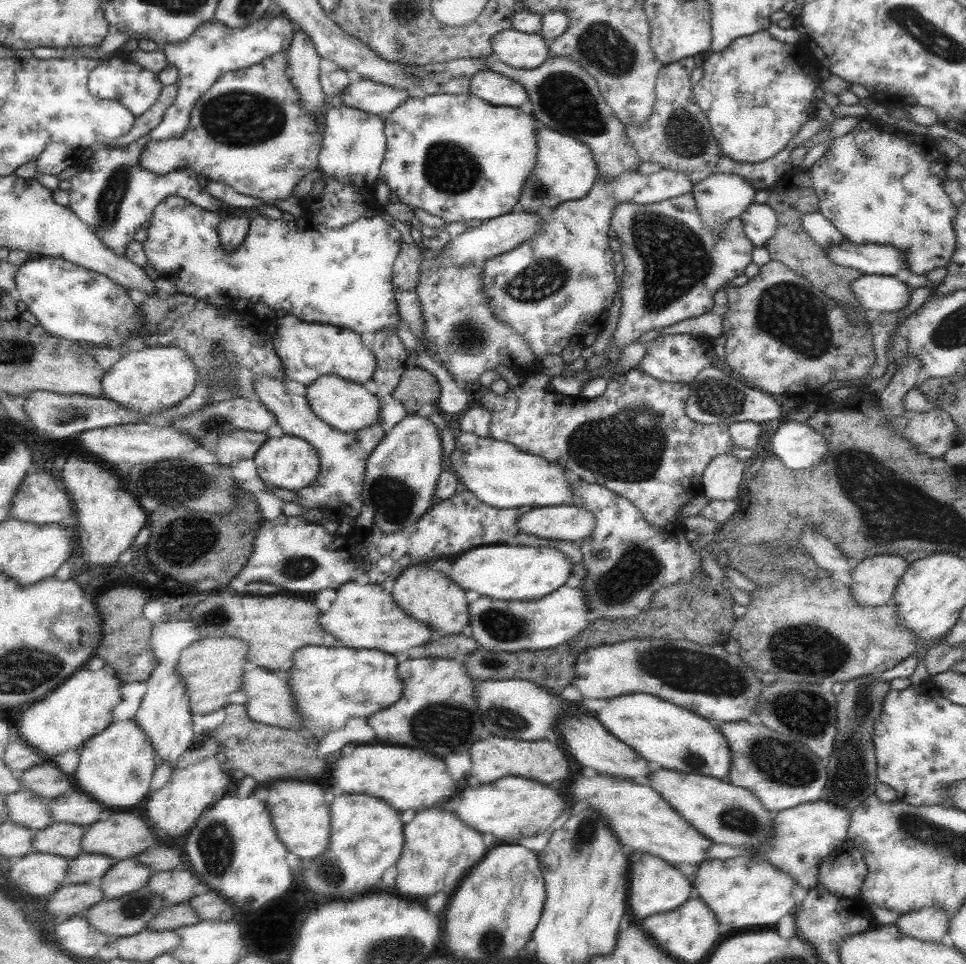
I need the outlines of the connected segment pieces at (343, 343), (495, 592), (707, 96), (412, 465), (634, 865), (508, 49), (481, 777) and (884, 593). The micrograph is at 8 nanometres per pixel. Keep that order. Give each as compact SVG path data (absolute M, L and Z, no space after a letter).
M285 316L283 320L275 322L273 350L285 368L285 380L295 380L305 388L319 376L339 376L355 384L373 380L375 372L373 352L361 344L355 332L343 328L305 324L295 316Z
M481 546L461 552L449 564L443 564L443 574L465 592L477 592L491 600L539 600L557 588L565 586L571 576L573 564L549 546Z
M767 30L755 32L751 36L741 36L723 48L721 52L711 52L707 60L703 60L703 78L693 84L693 96L697 106L707 116L711 126L711 134L717 140L717 146L723 156L745 162L745 164L759 164L785 148L785 144L799 132L803 124L815 118L815 96L813 90L819 86L811 76L809 70L809 56L805 54L803 46L789 46L773 40Z
M407 414L395 424L365 460L363 502L371 506L373 524L383 534L393 534L401 528L417 524L431 508L431 498L441 474L441 436L439 430L421 416Z
M639 854L639 856L641 858L637 862L631 860L629 878L627 878L627 902L629 902L629 910L635 920L643 920L659 912L675 910L677 906L685 904L685 900L693 896L691 882L675 866L655 856L647 856L647 854Z
M503 30L491 38L491 56L517 70L539 68L547 60L547 52L549 42L545 42L539 34Z
M489 736L483 742L475 742L469 748L469 754L471 754L469 778L477 778L481 784L495 782L497 778L519 776L519 778L529 778L529 780L543 782L545 786L549 786L549 782L565 780L565 778L569 778L569 774L575 772L569 768L571 760L559 742L557 744L549 744L545 740L521 742L521 740L511 740L511 738Z
M871 556L869 560L861 560L853 570L851 570L851 584L849 590L851 590L851 596L857 604L861 606L885 606L885 604L891 604L893 600L893 592L895 592L895 586L899 582L899 578L905 574L905 570L909 568L909 564L905 560L901 560L899 556Z

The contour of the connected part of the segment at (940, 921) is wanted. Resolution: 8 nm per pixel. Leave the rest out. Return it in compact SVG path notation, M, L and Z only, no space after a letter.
M935 906L921 908L917 912L901 914L893 922L905 936L921 940L921 942L941 942L945 944L949 940L949 916Z

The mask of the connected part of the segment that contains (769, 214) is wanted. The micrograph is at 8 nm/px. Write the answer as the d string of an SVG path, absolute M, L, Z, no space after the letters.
M751 204L741 216L743 222L743 232L745 236L751 240L753 246L765 246L767 240L775 234L777 228L777 216L773 212L773 208L769 208L767 204Z

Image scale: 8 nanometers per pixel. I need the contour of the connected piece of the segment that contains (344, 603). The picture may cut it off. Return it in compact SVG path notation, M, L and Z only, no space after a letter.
M347 582L335 590L335 600L329 610L321 612L319 626L337 640L339 648L353 650L379 650L389 656L397 652L423 646L431 638L431 628L407 616L395 602L393 596L387 594L377 584L369 582Z

